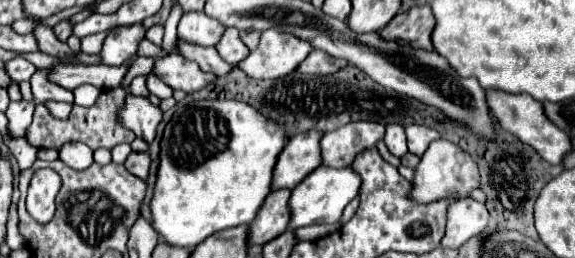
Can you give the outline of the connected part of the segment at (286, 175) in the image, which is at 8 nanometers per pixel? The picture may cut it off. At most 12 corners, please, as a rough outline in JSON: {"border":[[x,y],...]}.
{"border":[[322,132],[286,142],[274,166],[272,192],[292,190],[320,166]]}

